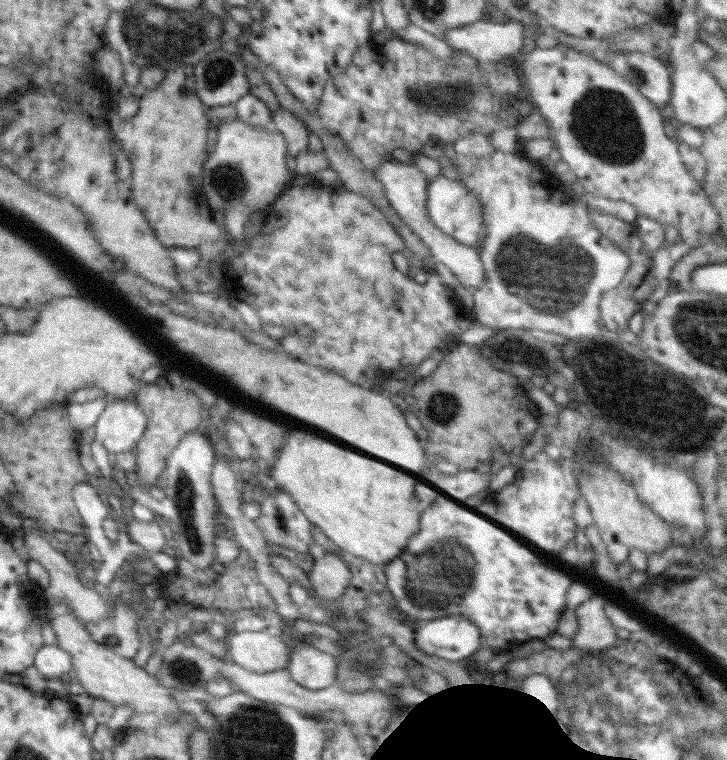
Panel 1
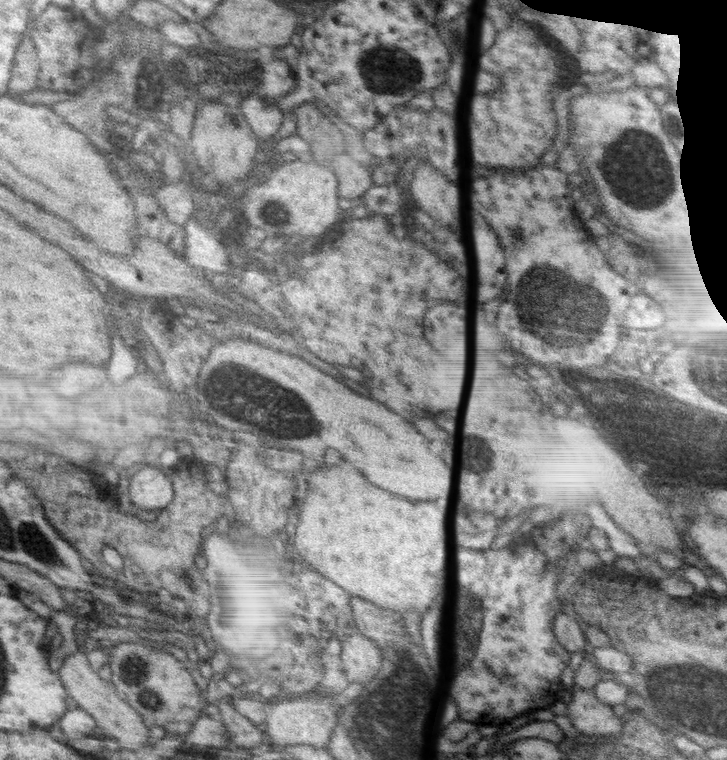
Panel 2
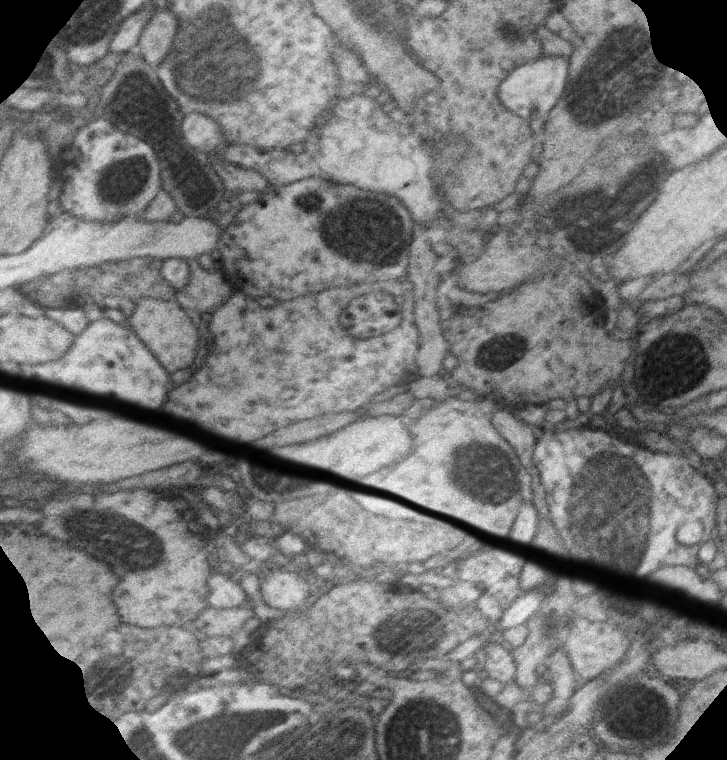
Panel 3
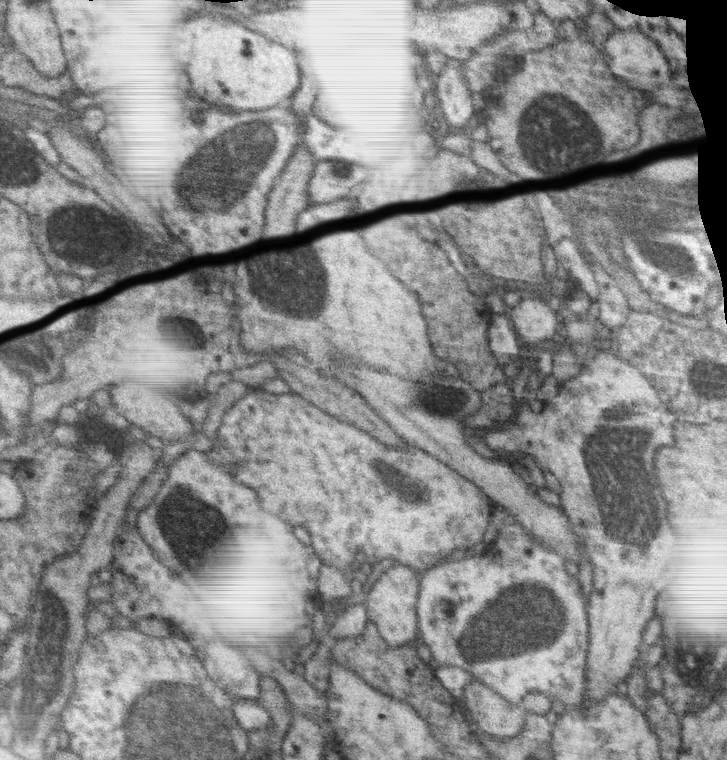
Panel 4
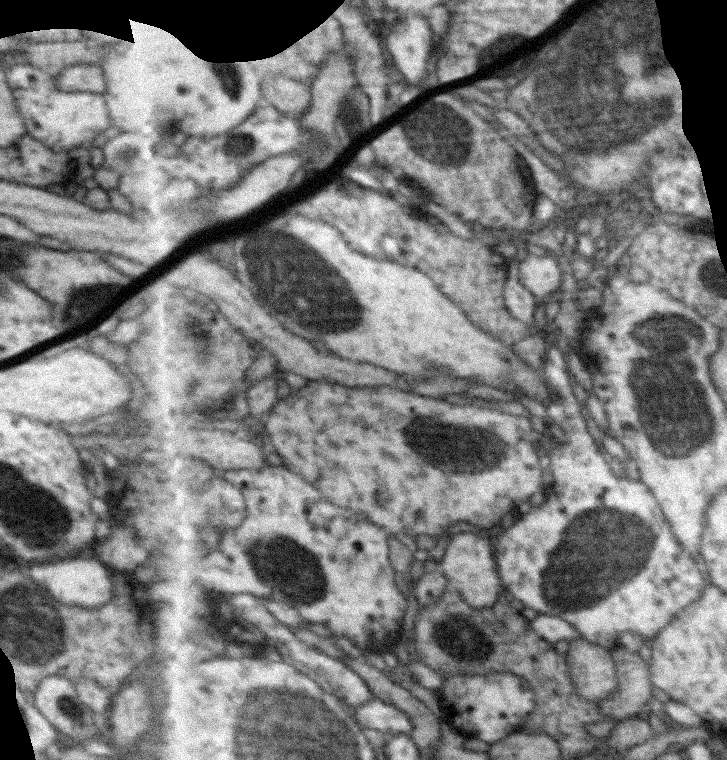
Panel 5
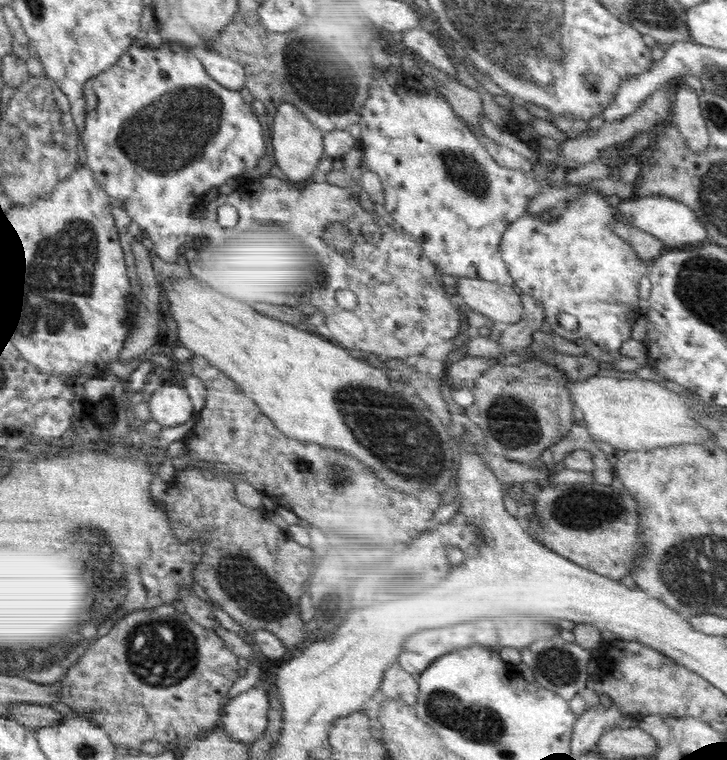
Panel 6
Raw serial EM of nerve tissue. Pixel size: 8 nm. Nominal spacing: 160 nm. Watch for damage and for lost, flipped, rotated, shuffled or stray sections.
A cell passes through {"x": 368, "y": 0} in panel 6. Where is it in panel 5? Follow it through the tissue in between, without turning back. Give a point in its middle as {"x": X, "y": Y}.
{"x": 373, "y": 715}

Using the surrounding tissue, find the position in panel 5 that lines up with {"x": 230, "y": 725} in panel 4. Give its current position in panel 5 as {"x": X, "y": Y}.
{"x": 340, "y": 729}

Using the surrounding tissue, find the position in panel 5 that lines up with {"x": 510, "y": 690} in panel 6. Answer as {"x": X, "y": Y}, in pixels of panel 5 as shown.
{"x": 164, "y": 103}

